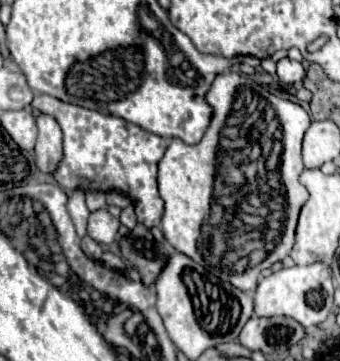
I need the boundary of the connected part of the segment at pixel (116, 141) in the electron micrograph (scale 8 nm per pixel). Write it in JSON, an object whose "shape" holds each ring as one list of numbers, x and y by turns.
{"shape":[[36,95,32,107,56,117,64,133,64,157,52,173,54,181,64,189,86,191,120,191,134,203,138,223,148,229,158,227,164,215,164,201,158,195,156,165,162,159,170,139,144,131,142,127,128,123,120,117,102,115,94,109,64,103,50,95]]}

